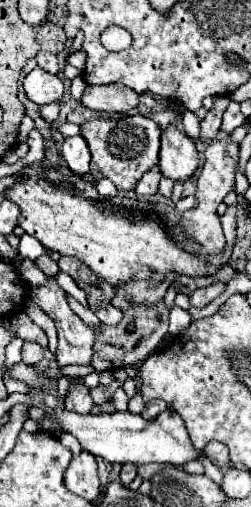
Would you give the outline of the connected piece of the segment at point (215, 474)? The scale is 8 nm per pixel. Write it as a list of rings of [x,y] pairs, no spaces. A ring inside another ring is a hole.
[[[202,456],[202,458],[200,458],[200,462],[202,462],[202,466],[206,468],[206,472],[204,472],[204,474],[206,474],[210,480],[214,480],[216,484],[220,484],[220,482],[222,482],[222,470],[220,470],[220,468],[216,468],[216,466],[206,458],[206,456]]]

